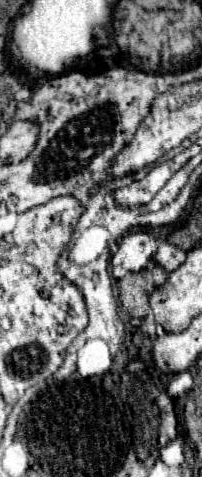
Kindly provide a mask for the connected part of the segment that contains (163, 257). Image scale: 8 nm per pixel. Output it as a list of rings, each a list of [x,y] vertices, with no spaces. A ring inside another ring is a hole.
[[[161,243],[159,245],[159,251],[155,255],[155,261],[167,271],[175,271],[183,261],[185,261],[185,251],[181,251],[179,247],[171,245],[171,243]]]

